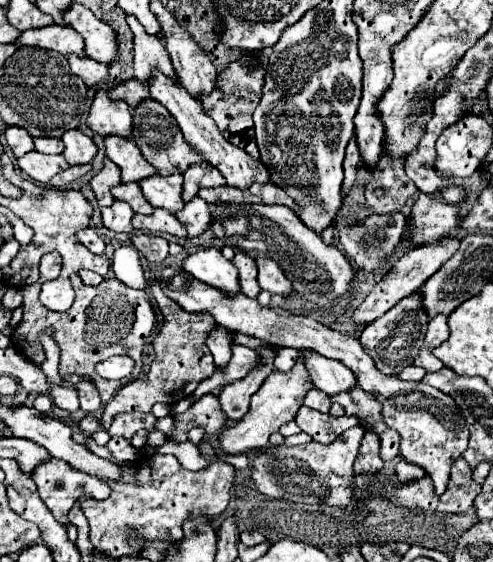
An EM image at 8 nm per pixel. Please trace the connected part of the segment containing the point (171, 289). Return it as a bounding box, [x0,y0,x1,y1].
[159,267,469,495]

